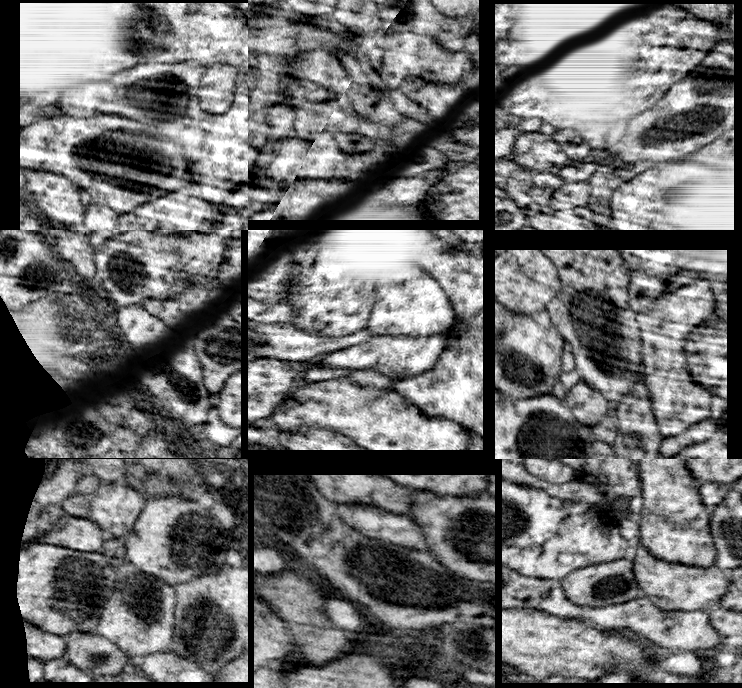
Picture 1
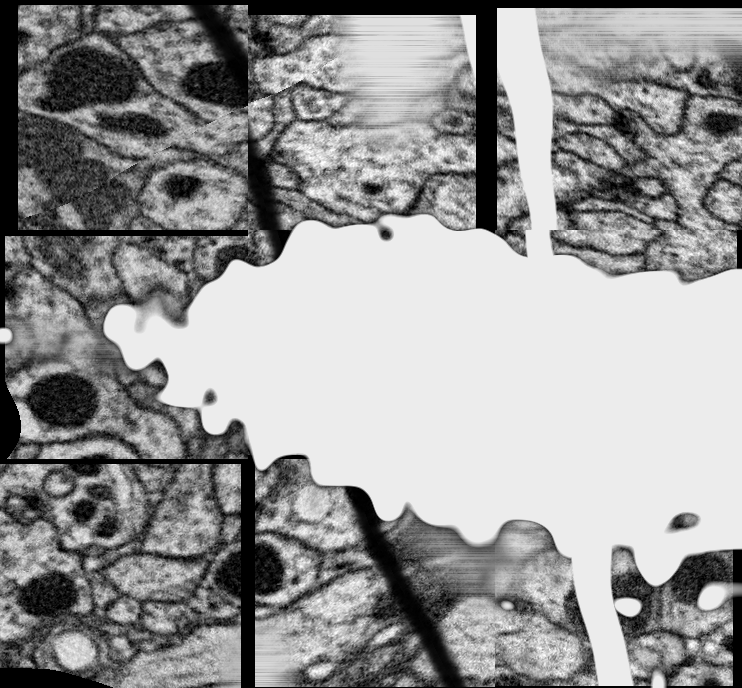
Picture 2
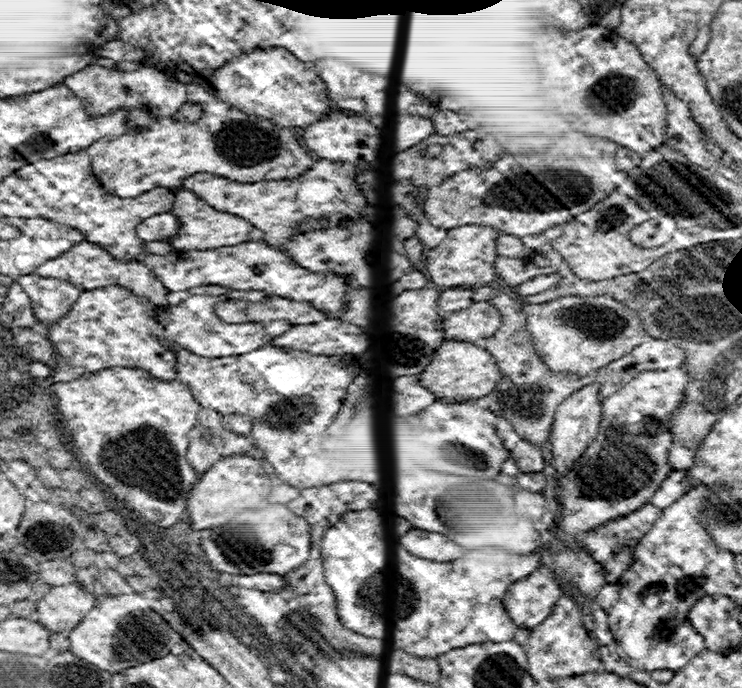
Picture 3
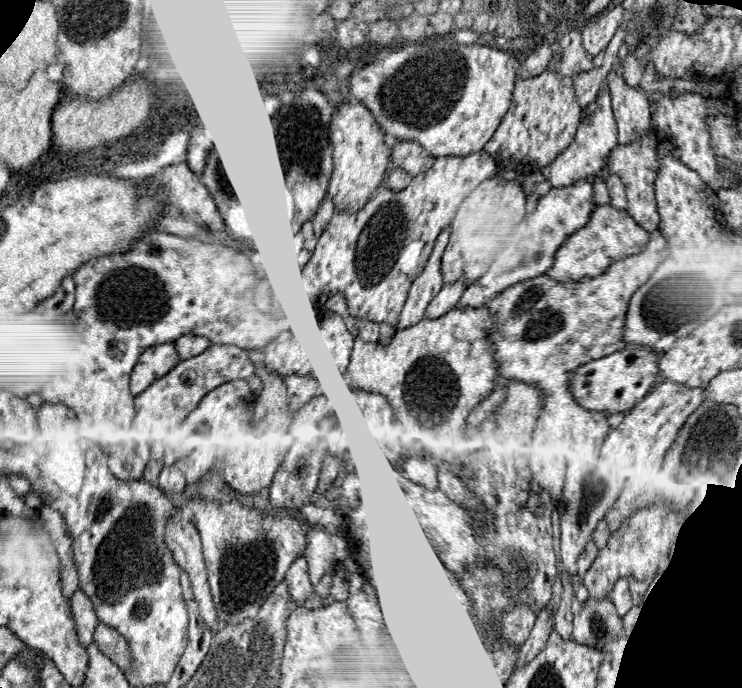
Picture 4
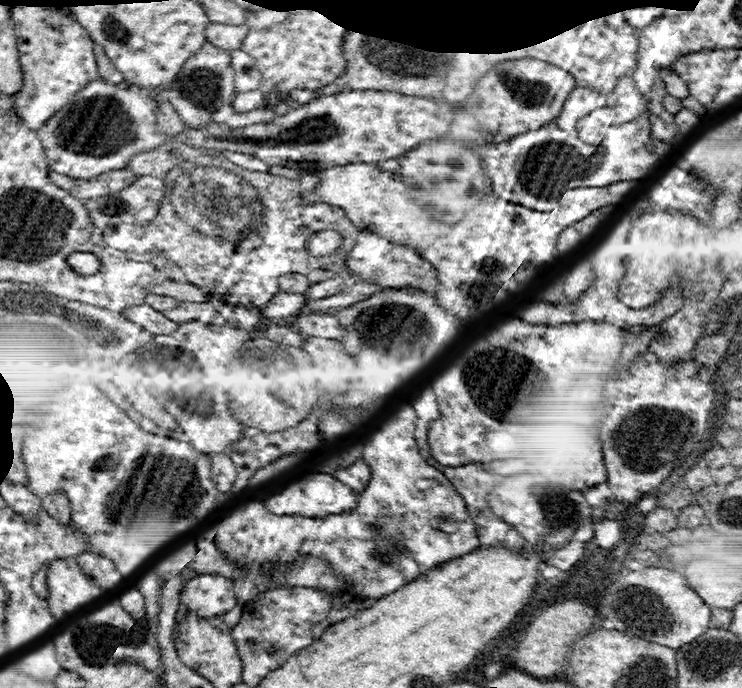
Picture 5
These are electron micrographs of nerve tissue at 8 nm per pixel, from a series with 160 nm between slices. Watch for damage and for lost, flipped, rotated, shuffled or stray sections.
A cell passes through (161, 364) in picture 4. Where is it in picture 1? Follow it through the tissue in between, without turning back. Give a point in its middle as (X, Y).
(553, 471)

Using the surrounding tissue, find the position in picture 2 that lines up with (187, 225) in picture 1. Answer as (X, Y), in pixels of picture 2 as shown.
(721, 214)

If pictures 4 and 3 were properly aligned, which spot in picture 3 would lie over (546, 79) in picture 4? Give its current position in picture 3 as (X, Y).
(65, 339)

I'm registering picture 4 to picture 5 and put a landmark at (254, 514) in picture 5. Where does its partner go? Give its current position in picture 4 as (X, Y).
(127, 407)

